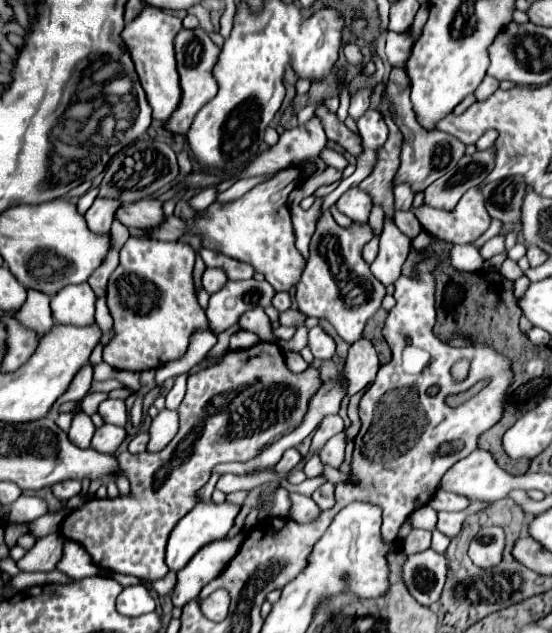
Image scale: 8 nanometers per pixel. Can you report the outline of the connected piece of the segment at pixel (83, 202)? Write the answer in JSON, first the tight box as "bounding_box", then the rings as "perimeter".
{"bounding_box":[77,188,98,215],"perimeter":[[[91,188],[87,193],[79,198],[77,202],[77,209],[79,213],[84,215],[86,211],[91,207],[92,203],[98,196],[98,188]]]}

